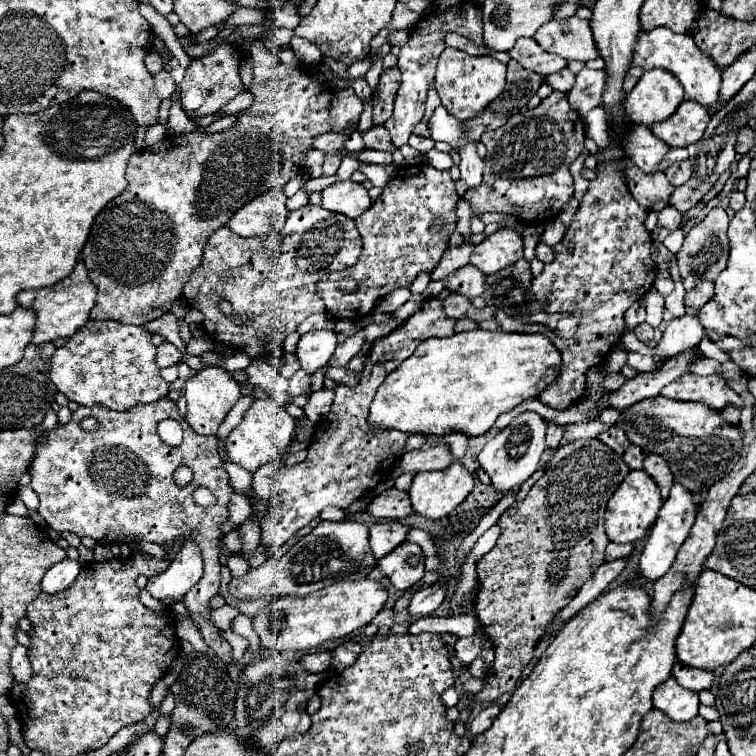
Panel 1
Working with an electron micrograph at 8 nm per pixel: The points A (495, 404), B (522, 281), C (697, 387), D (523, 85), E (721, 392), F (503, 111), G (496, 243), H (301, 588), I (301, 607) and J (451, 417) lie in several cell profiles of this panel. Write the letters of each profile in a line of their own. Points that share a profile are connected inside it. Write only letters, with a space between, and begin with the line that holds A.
A J
B
C E
D F
G
H
I

